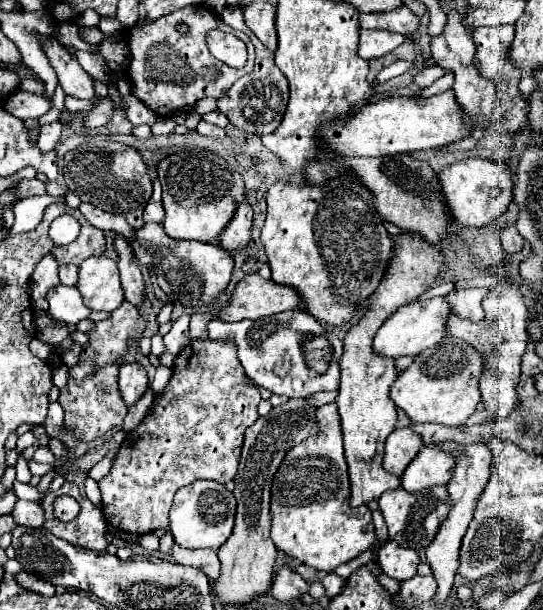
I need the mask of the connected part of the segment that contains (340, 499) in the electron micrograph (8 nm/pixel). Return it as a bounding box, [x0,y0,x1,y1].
[270,403,376,573]

